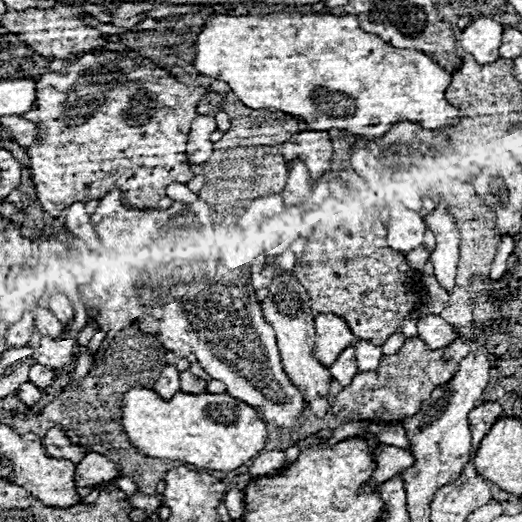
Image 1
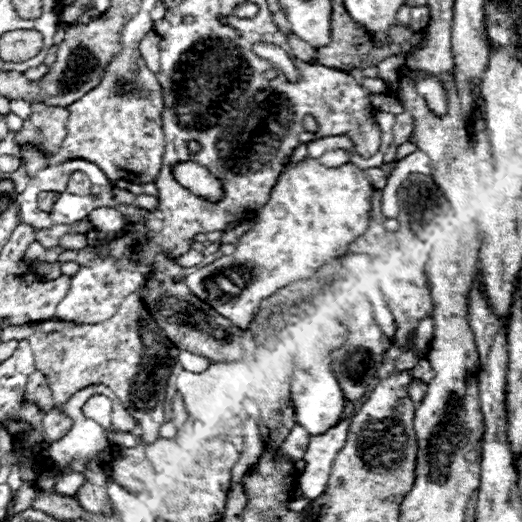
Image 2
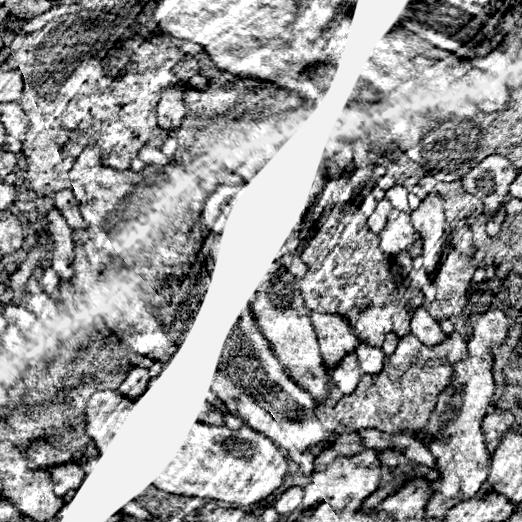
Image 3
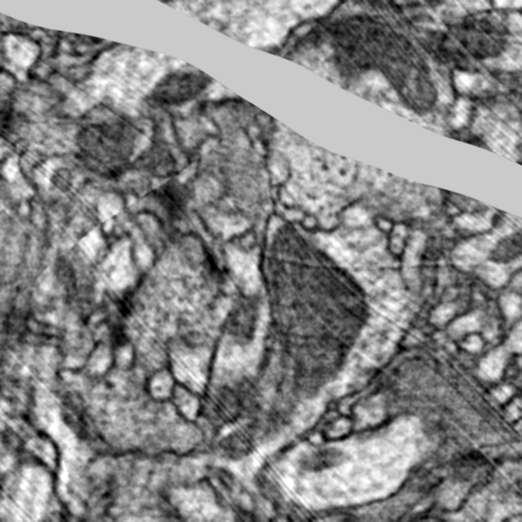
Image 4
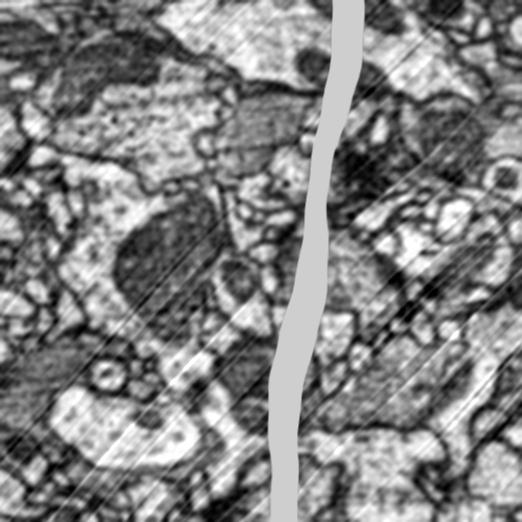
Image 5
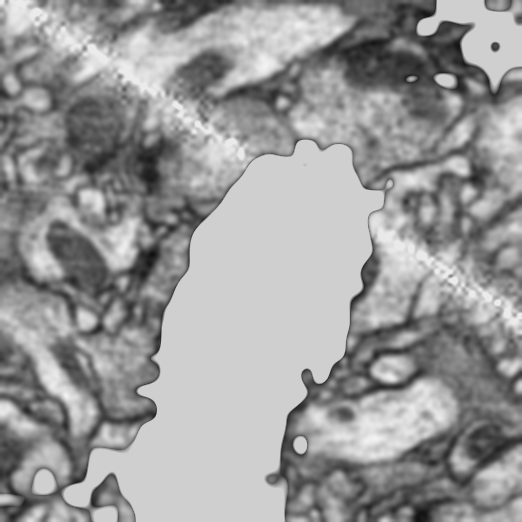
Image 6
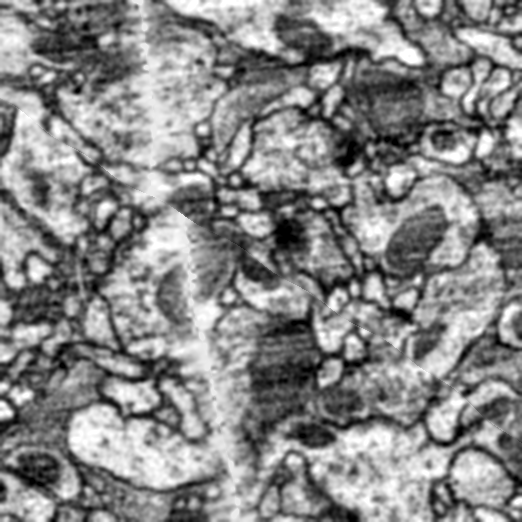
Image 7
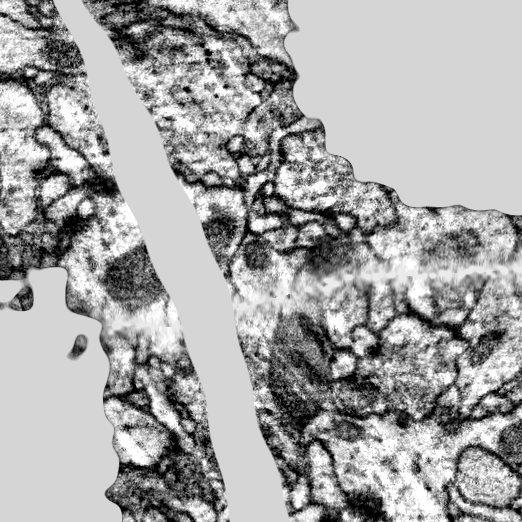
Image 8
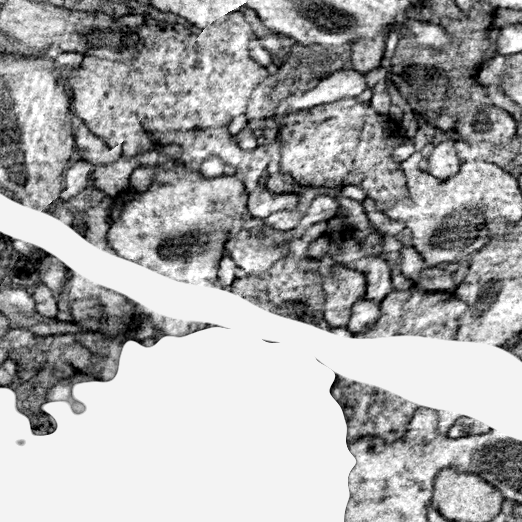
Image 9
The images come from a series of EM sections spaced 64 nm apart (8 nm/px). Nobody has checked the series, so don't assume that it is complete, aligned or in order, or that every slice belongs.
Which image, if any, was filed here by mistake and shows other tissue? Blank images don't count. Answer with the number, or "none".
2

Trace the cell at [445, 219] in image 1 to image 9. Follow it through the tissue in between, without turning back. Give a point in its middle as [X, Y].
[446, 163]

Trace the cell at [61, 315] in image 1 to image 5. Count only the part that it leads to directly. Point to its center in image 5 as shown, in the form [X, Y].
[37, 290]

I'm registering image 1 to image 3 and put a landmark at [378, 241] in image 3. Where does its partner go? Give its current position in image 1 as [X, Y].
[388, 241]

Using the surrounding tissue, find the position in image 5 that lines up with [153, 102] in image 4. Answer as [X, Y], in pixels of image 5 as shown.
[395, 99]

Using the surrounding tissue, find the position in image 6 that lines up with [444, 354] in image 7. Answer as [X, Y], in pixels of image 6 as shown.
[48, 371]

